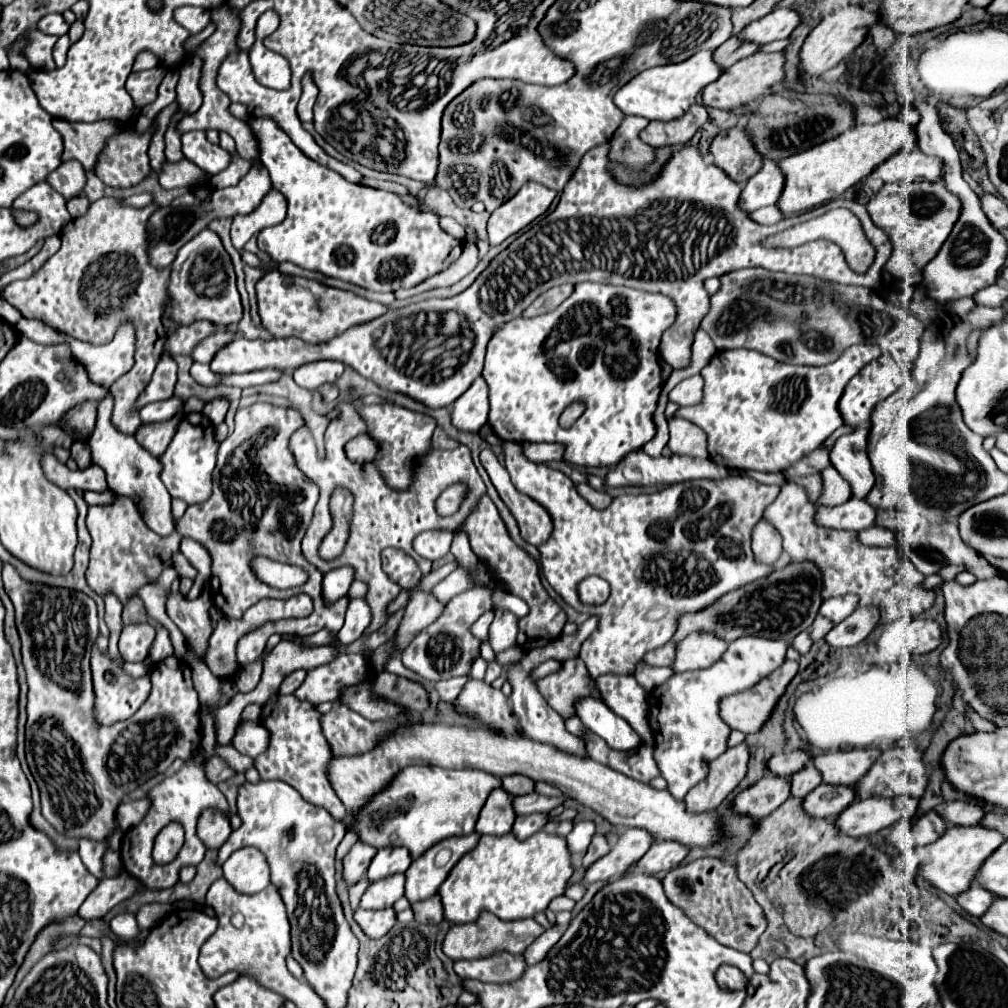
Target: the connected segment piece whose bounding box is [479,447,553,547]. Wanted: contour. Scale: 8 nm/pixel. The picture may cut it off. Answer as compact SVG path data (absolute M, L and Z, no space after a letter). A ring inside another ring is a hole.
M490 447L484 449L479 458L499 496L515 515L521 535L535 547L545 543L553 533L553 521L547 509L517 491L511 483L509 473Z

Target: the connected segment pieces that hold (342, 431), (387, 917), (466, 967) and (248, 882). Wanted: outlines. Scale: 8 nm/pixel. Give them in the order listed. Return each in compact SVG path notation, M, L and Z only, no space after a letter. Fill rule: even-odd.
M361 399L347 401L347 403L339 405L341 415L339 415L339 419L329 423L327 433L325 433L325 443L327 443L327 455L325 457L317 455L315 441L313 441L307 427L301 427L301 431L295 431L295 435L291 439L291 451L293 451L301 471L311 481L315 481L319 485L319 489L321 489L321 497L317 501L313 521L311 521L311 525L309 525L305 537L303 537L303 553L323 573L327 573L331 569L337 569L337 567L343 567L343 565L351 565L357 571L355 579L365 581L369 585L369 593L367 593L365 599L367 599L367 603L369 603L369 607L373 611L373 621L371 621L371 625L367 627L365 633L371 633L371 631L377 631L387 621L385 609L401 593L401 587L397 583L393 583L387 577L387 573L381 569L381 551L385 547L395 547L395 549L405 551L407 555L411 555L417 561L421 571L427 575L431 571L431 561L423 559L421 555L417 555L413 551L413 545L411 545L413 539L419 533L427 531L427 529L455 531L469 517L469 513L477 507L479 499L485 495L485 483L481 481L481 477L479 477L479 473L477 473L477 469L475 469L475 465L471 461L471 451L465 445L459 445L453 451L433 449L415 467L411 487L407 491L395 493L393 489L389 489L387 483L383 483L381 473L375 469L373 463L363 463L363 465L351 463L347 459L345 451L343 451L343 445L349 439L353 439L355 435L365 433L365 423L357 413L359 405L361 405ZM457 481L463 481L463 483L469 485L469 493L467 493L467 497L465 497L465 501L461 505L461 515L465 515L465 517L459 517L459 515L457 517L439 517L437 511L435 511L435 501L443 493L443 489L447 489L449 485L453 485ZM339 487L351 491L355 511L353 511L353 517L349 521L349 537L347 537L347 543L343 547L343 553L339 557L331 559L331 561L325 561L325 559L319 557L319 545L321 545L323 537L333 527L333 517L331 517L331 511L329 511L329 499L331 499L333 491L339 489Z
M379 909L379 911L355 911L355 921L361 925L365 935L369 939L379 939L391 931L391 927L397 923L393 909Z
M496 953L489 959L460 960L455 963L455 973L461 979L477 979L483 983L505 983L517 979L525 969L519 955Z
M253 847L235 851L223 865L227 883L239 893L257 893L269 885L269 865Z

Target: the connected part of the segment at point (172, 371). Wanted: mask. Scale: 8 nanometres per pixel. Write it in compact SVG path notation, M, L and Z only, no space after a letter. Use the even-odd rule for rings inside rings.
M161 357L157 363L157 369L153 373L151 383L137 399L137 407L171 397L175 381L177 381L177 363L173 361L173 357Z

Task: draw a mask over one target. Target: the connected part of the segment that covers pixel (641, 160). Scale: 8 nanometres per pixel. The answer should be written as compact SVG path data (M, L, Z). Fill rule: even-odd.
M625 117L611 139L611 161L625 163L633 169L641 169L649 161L653 161L653 149L645 143L639 143L639 131L647 125L649 119L645 117Z

